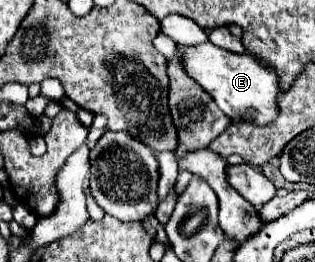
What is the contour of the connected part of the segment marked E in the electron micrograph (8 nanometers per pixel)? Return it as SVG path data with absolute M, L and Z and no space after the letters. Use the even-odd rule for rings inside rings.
M210 41L200 45L184 45L180 47L180 53L182 69L186 71L186 75L192 77L230 119L238 121L240 117L250 117L256 125L274 121L278 113L276 97L282 93L274 69L268 69L248 53L236 55L212 45Z

